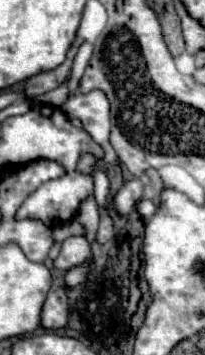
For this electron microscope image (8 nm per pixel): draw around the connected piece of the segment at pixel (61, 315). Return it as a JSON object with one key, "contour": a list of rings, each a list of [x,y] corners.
{"contour":[[[55,287],[47,293],[43,311],[41,311],[41,325],[45,329],[61,329],[67,325],[67,295],[63,287]]]}

